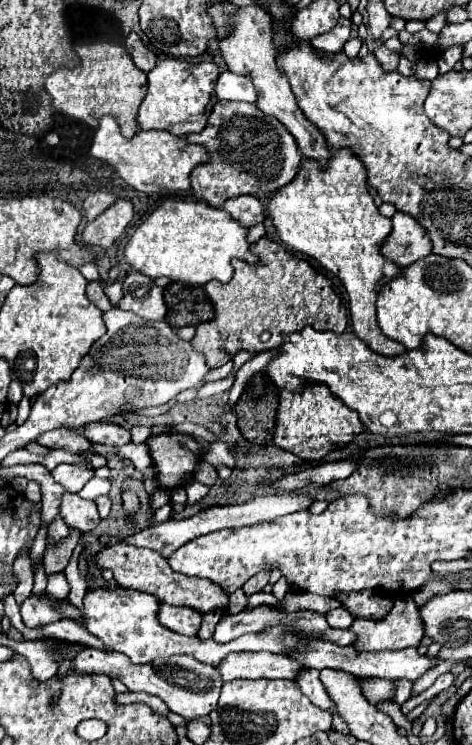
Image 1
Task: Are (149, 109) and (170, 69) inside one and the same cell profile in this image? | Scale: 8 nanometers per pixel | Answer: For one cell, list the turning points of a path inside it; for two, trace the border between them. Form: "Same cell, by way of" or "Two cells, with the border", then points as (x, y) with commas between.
Same cell, by way of (158, 87)

